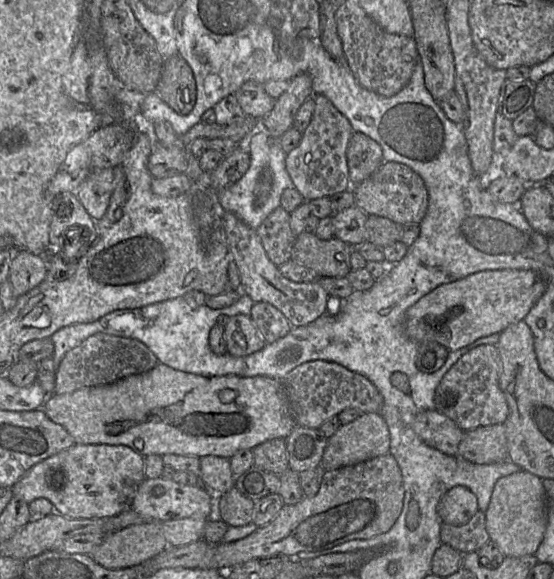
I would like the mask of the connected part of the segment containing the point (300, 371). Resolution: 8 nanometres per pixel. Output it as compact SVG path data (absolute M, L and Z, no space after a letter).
M305 362L290 371L282 382L296 424L306 428L319 429L326 420L347 408L380 414L384 404L382 395L369 379L335 362Z

